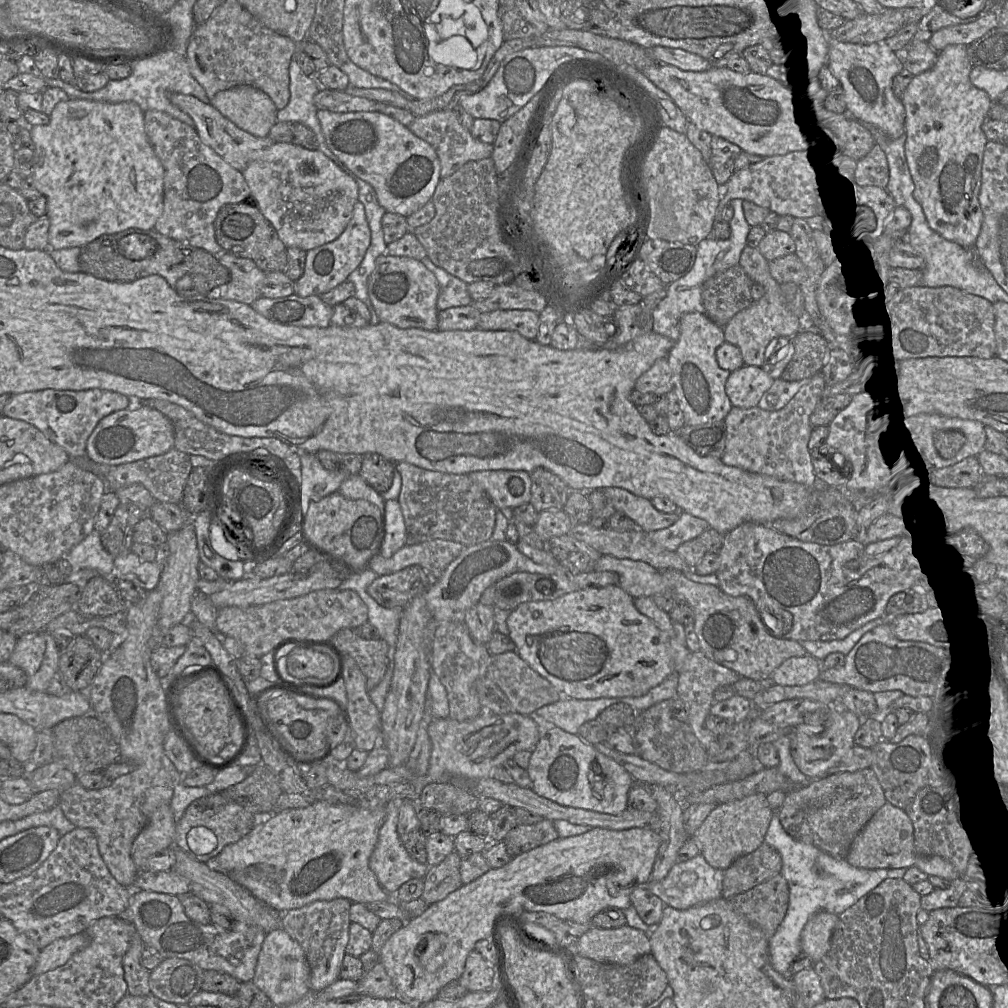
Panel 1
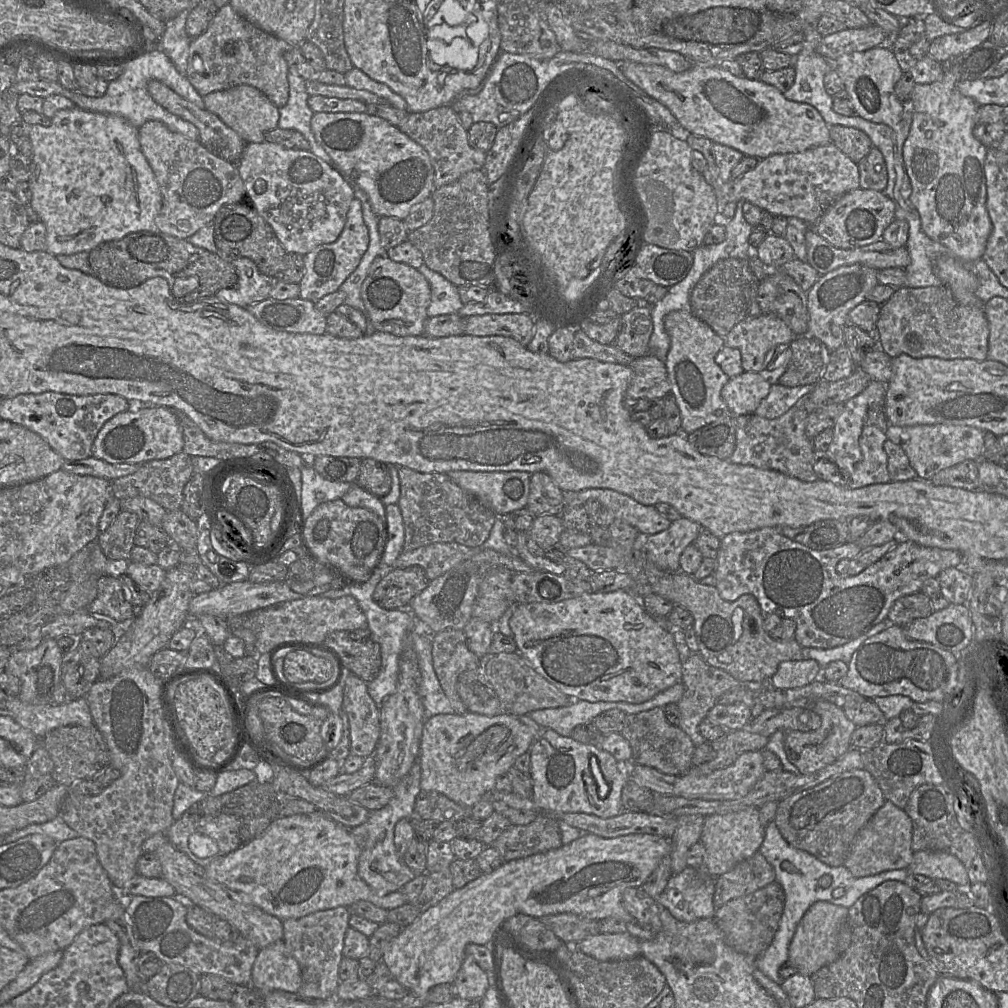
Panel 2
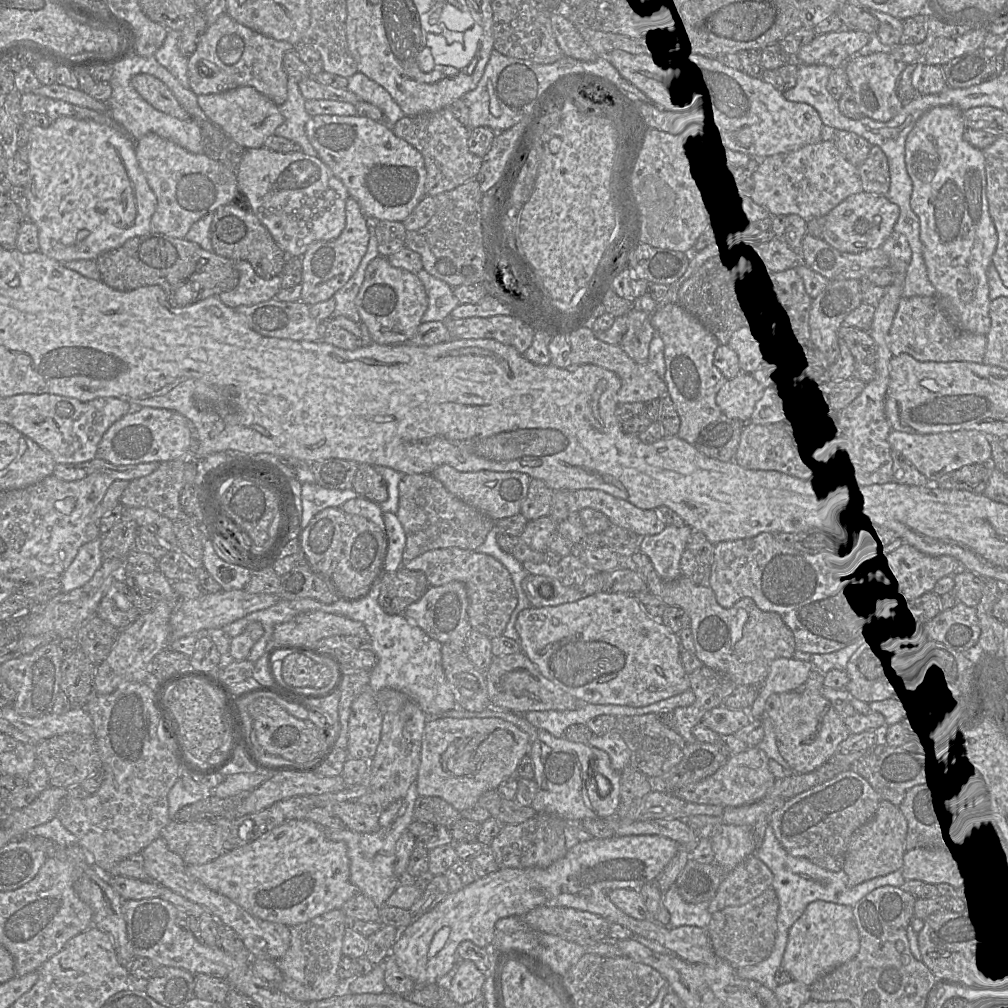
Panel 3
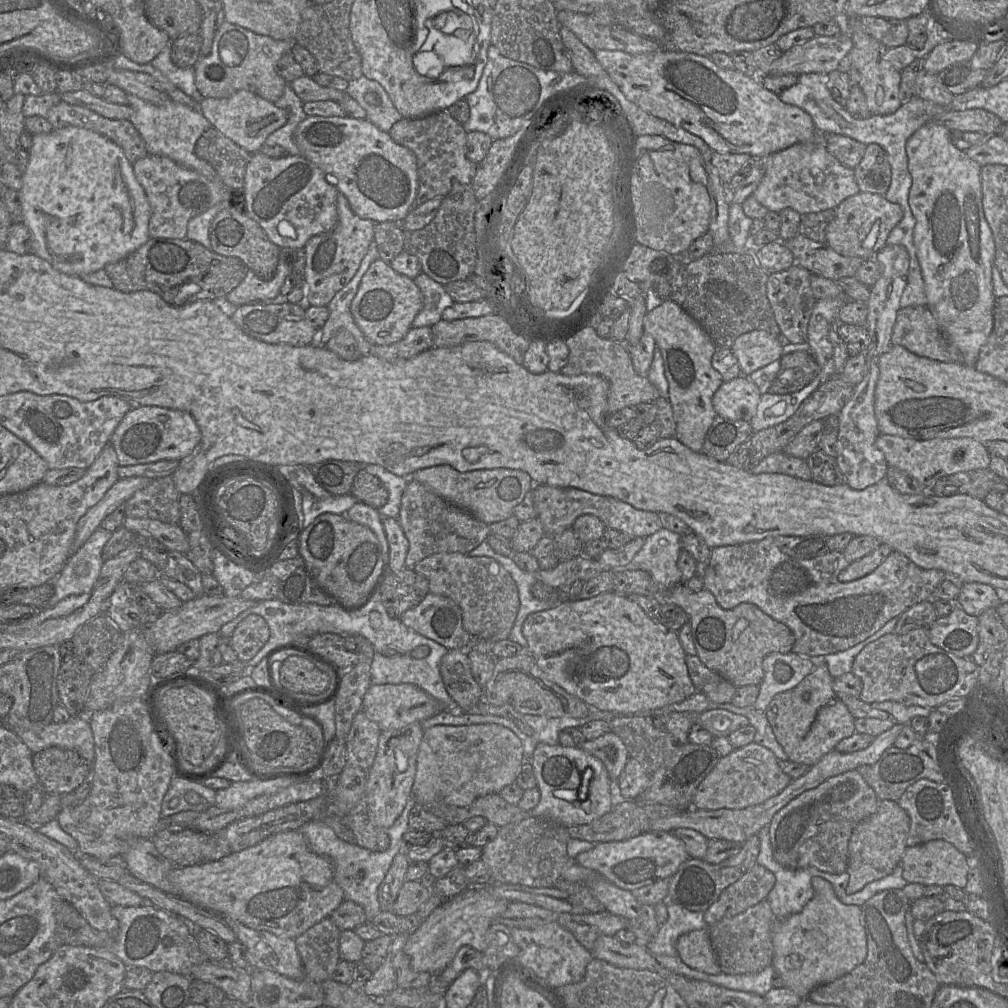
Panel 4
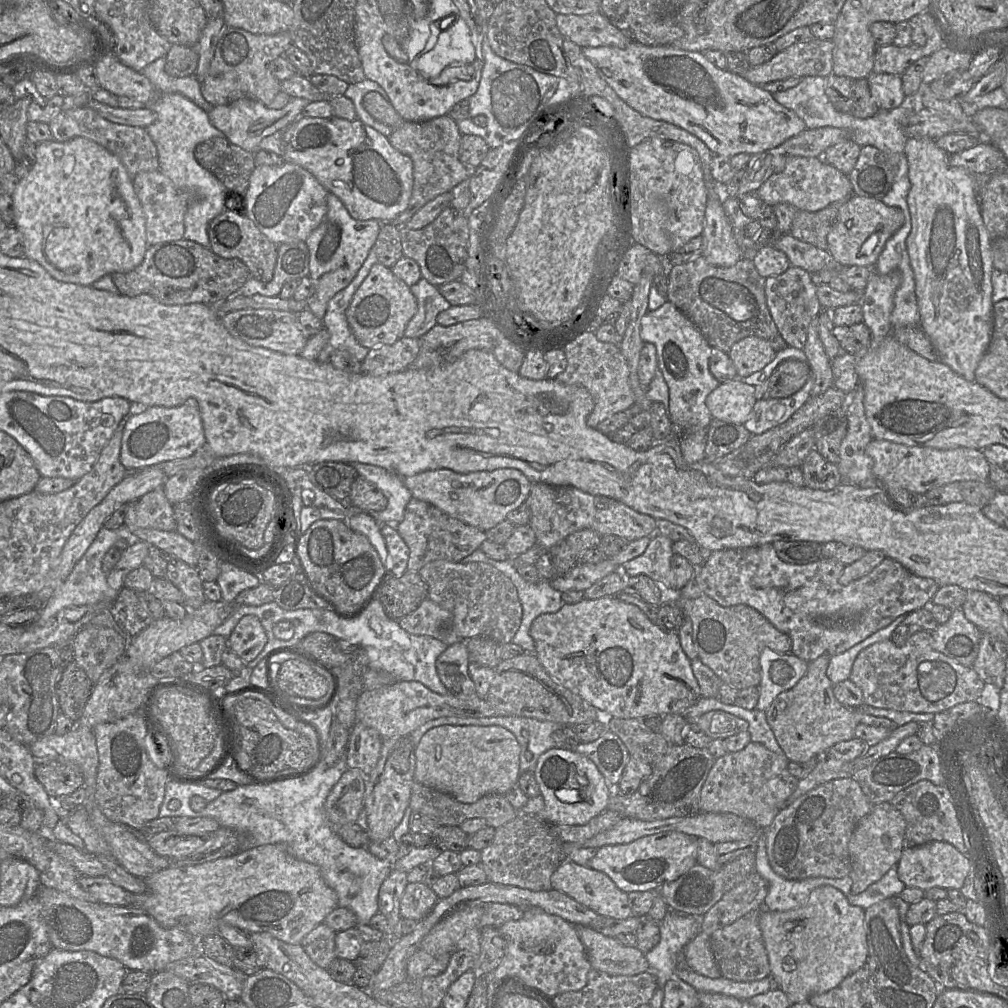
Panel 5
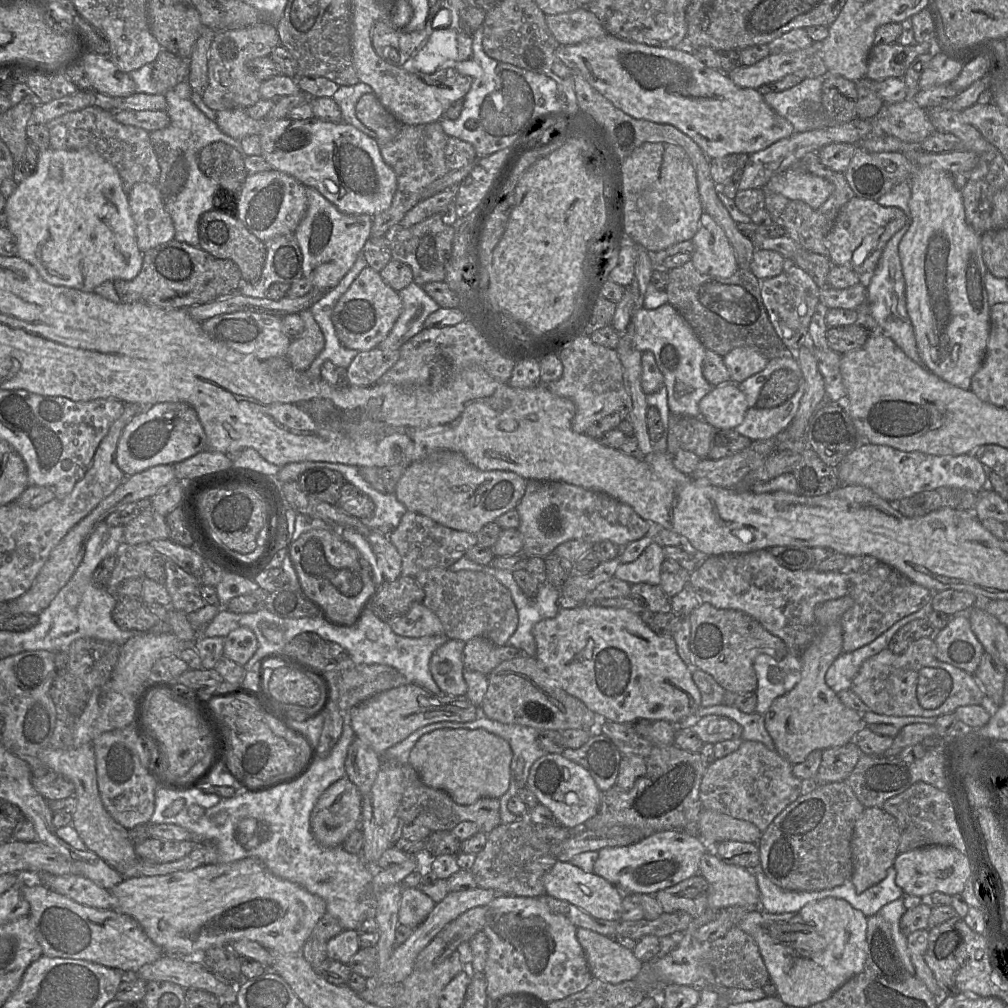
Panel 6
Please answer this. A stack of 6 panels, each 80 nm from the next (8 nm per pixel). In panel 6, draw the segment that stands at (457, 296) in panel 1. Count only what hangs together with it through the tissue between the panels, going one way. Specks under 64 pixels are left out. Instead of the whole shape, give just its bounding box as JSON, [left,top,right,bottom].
[377,282,441,350]

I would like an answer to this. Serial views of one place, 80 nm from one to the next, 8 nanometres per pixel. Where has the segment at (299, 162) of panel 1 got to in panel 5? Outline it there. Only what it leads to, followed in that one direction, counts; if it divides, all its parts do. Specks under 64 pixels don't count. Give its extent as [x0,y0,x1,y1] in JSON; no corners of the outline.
[239,164,328,245]

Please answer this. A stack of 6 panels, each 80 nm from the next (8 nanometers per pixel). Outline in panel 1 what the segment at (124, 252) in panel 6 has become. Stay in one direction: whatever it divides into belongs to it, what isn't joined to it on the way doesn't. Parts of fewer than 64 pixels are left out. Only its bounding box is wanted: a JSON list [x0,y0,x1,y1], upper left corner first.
[30,99,164,250]

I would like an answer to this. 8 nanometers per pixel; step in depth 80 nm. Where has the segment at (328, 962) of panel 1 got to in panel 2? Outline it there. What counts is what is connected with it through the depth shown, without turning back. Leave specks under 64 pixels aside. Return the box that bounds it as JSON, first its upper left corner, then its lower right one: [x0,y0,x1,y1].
[283,906,349,998]

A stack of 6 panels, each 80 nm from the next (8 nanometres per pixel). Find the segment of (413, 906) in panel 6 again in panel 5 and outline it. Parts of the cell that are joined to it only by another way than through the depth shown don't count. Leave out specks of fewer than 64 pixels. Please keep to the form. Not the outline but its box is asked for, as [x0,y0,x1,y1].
[400,883,438,921]

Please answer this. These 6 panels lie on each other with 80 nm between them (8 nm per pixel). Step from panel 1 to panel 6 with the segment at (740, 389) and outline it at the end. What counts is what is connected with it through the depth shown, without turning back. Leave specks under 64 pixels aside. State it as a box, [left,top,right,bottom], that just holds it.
[699,382,748,429]

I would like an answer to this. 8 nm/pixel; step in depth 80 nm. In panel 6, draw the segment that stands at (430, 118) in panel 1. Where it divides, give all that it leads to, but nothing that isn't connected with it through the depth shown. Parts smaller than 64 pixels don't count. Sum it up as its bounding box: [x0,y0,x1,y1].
[371,121,449,237]

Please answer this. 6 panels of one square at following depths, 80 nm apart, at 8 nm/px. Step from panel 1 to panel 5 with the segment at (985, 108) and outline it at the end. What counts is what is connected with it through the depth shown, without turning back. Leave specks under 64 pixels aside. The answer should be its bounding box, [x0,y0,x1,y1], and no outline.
[904,138,993,380]

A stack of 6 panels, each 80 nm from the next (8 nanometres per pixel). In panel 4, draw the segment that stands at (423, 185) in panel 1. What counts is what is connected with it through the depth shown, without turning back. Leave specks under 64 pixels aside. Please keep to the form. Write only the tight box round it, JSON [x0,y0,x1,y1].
[294,116,419,225]

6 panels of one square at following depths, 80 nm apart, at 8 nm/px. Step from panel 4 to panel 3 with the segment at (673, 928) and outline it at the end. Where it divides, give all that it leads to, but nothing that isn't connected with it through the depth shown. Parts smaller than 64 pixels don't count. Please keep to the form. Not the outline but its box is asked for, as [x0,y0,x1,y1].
[662,883,711,929]

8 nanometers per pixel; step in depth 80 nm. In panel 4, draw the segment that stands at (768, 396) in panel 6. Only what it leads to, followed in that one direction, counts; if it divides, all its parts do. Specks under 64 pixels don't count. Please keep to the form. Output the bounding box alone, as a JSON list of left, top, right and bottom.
[768,350,820,394]

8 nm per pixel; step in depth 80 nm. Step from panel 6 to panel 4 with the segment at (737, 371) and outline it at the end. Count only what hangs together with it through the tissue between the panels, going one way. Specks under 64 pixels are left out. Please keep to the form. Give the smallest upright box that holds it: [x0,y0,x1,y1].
[731,330,783,376]

